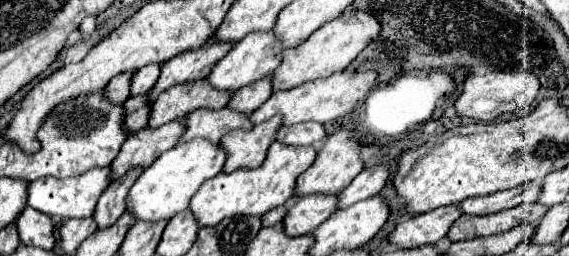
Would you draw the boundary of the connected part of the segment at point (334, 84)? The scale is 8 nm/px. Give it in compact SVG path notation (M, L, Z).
M341 71L341 73L335 73L335 75L325 77L325 79L315 79L309 83L303 83L299 87L273 93L257 111L253 111L249 115L249 119L253 125L267 121L273 115L281 115L283 125L295 125L295 123L305 123L305 121L317 121L317 123L335 121L335 119L351 113L357 107L357 103L365 99L367 91L375 85L375 77L377 75L373 71L367 71L367 73Z

